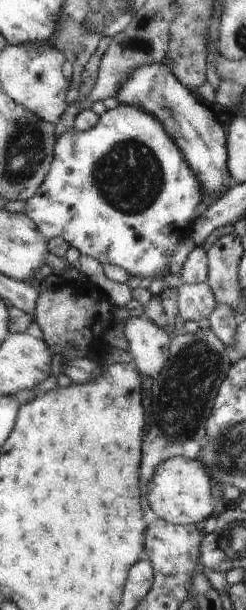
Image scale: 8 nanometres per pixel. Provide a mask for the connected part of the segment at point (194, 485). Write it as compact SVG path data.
M183 456L168 459L159 465L149 484L149 504L159 517L171 523L202 526L213 511L212 480L201 457L192 460Z

